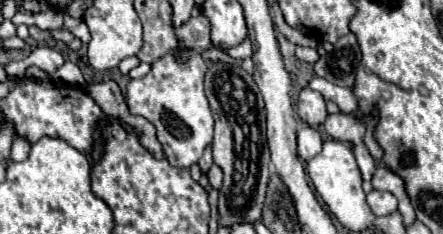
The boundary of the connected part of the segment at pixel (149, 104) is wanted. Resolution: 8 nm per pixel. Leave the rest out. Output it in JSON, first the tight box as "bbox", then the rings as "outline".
{"bbox":[126,51,214,167],"outline":[[[196,51],[184,53],[182,59],[176,59],[174,53],[168,53],[160,61],[152,63],[152,71],[146,77],[132,79],[128,83],[126,103],[130,107],[130,113],[142,115],[144,119],[148,119],[156,127],[158,141],[162,143],[164,155],[176,167],[190,167],[192,163],[196,163],[200,159],[200,155],[204,153],[206,145],[212,143],[214,119],[212,119],[212,111],[208,107],[208,99],[204,95],[204,73],[206,73],[206,69],[208,69],[208,63]]]}

